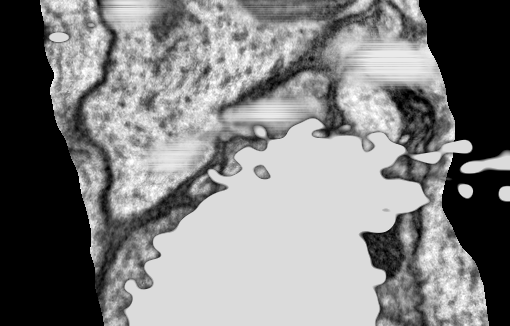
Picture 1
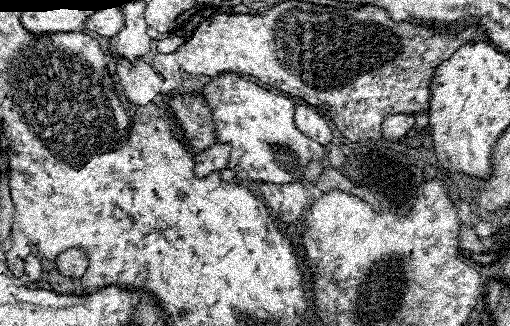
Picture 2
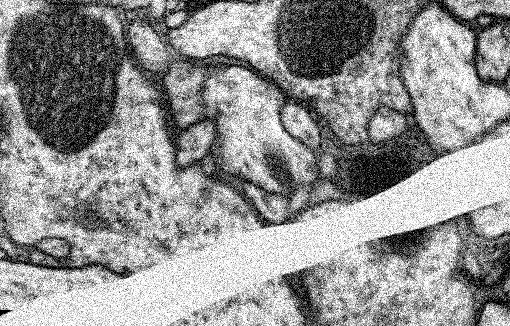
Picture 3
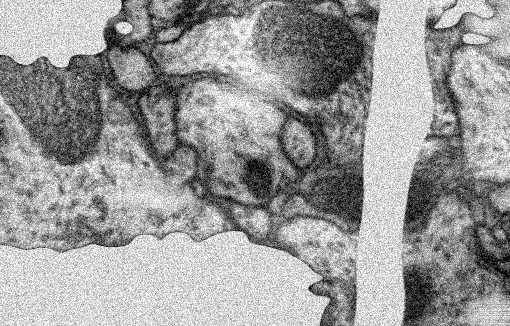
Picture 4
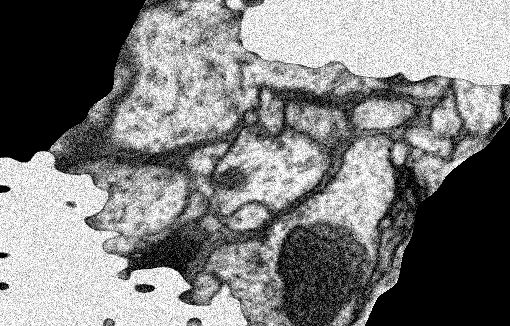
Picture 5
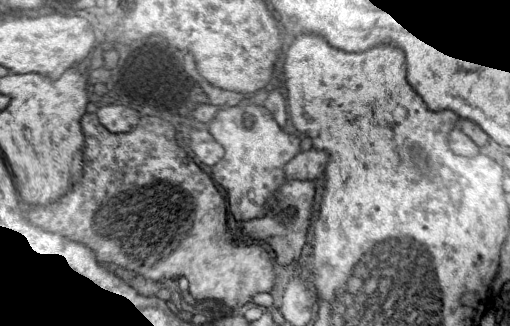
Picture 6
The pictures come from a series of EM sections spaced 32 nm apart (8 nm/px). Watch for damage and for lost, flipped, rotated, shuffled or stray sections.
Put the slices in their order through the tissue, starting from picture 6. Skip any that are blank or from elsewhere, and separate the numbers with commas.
6, 1, 3, 5, 4, 2

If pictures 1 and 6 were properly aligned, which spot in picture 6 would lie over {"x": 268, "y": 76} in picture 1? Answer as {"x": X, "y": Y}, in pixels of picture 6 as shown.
{"x": 324, "y": 212}

